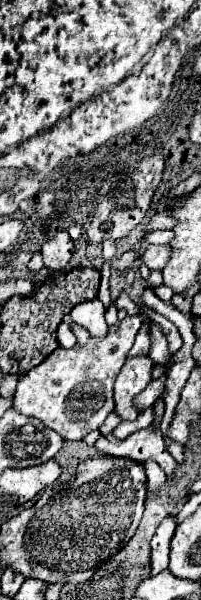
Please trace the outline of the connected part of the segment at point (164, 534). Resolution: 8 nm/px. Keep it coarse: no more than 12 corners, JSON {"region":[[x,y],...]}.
{"region":[[164,518],[150,542],[150,576],[168,568],[174,518]]}

